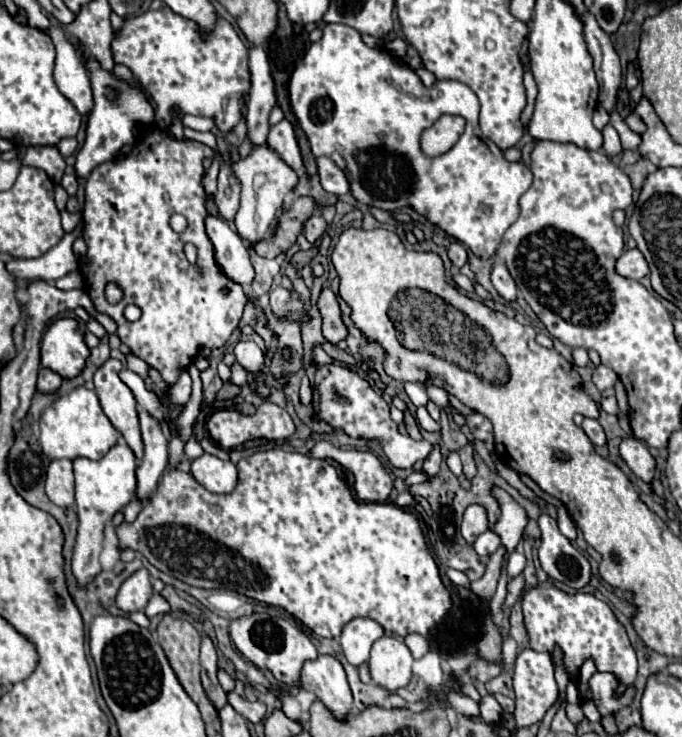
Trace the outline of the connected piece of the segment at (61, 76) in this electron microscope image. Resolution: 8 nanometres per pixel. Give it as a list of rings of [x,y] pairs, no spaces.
[[[51,18],[51,26],[47,28],[47,34],[51,36],[57,58],[55,58],[55,84],[61,90],[65,98],[69,98],[79,114],[88,114],[93,108],[93,96],[89,76],[85,74],[81,56],[77,54],[75,46],[69,42],[69,36],[59,26],[59,22]]]

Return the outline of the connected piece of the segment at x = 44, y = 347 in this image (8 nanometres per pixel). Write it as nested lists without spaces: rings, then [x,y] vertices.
[[[73,318],[55,320],[51,324],[51,328],[43,334],[43,340],[41,340],[41,366],[55,370],[63,378],[73,378],[73,376],[81,374],[81,370],[85,368],[87,356],[89,356],[89,348],[85,346],[83,330],[77,326],[77,322]]]

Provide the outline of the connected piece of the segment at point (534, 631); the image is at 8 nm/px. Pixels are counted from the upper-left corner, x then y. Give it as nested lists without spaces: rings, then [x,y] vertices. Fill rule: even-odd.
[[[537,586],[523,594],[521,610],[529,648],[553,654],[553,648],[559,646],[563,652],[565,672],[571,680],[579,676],[579,668],[585,660],[593,660],[599,672],[609,672],[617,678],[619,686],[615,696],[621,696],[637,678],[637,658],[625,626],[615,618],[613,610],[593,594],[567,594],[555,586]]]

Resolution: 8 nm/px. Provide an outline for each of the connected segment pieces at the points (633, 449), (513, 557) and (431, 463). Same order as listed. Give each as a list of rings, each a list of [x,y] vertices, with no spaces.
[[[627,438],[621,442],[621,458],[627,462],[627,466],[633,470],[633,474],[637,478],[641,478],[643,482],[651,484],[653,476],[655,476],[655,458],[651,456],[649,448],[639,442],[637,438]]]
[[[511,552],[509,554],[509,562],[507,562],[507,574],[509,578],[515,578],[517,574],[521,574],[525,568],[525,556],[521,552]]]
[[[435,444],[435,450],[425,458],[421,472],[427,476],[427,480],[433,480],[439,472],[439,464],[441,464],[441,448]]]

